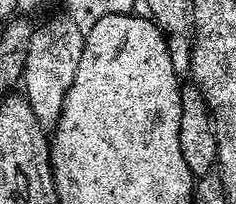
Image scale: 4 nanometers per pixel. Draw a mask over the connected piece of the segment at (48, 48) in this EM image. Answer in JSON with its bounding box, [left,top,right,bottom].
[22,17,85,129]

